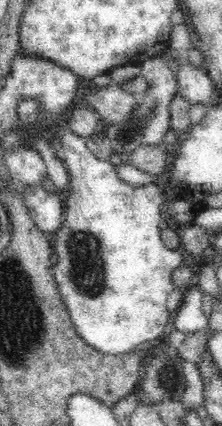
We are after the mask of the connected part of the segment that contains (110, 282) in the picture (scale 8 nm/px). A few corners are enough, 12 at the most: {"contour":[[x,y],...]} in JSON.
{"contour":[[56,126],[70,183],[51,236],[76,334],[155,343],[184,251],[174,197]]}

